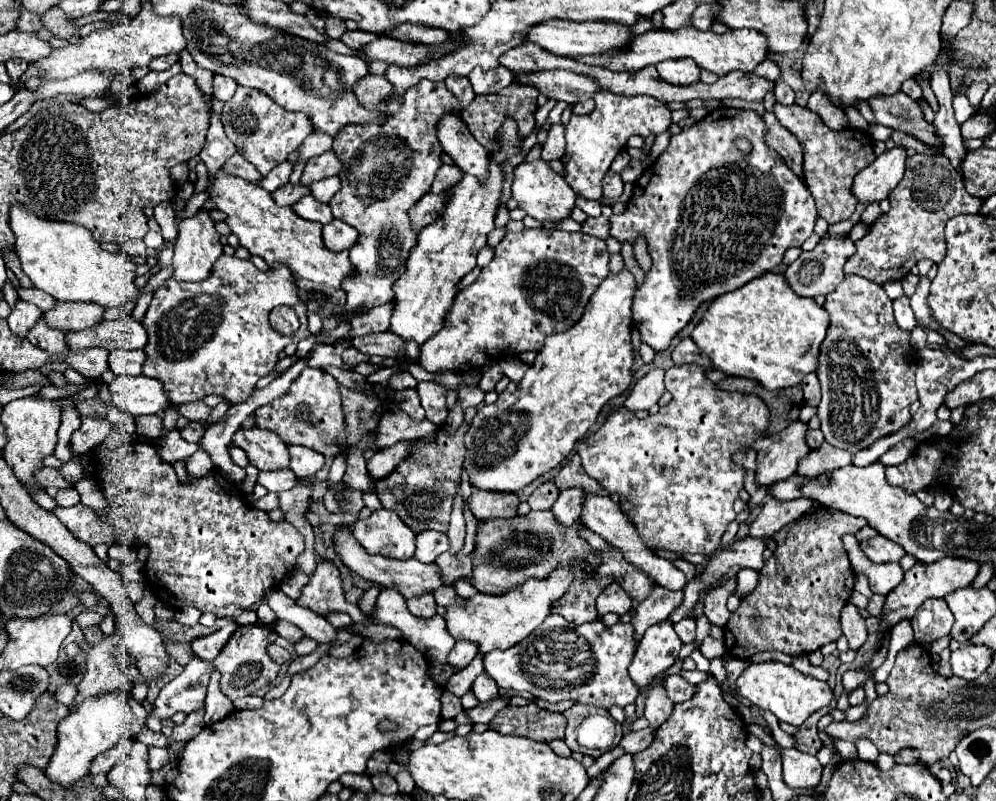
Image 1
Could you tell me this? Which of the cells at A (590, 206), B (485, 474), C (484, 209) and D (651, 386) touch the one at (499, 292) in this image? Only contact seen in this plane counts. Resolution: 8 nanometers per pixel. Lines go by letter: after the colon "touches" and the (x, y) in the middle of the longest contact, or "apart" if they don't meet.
A: apart
B: touches (578, 319)
C: touches (443, 320)
D: apart

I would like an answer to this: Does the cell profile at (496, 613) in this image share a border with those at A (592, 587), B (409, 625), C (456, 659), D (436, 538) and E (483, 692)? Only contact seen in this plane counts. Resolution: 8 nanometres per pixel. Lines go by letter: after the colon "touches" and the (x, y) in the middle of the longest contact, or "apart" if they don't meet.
A: touches (567, 589)
B: touches (447, 630)
C: touches (470, 642)
D: apart
E: apart

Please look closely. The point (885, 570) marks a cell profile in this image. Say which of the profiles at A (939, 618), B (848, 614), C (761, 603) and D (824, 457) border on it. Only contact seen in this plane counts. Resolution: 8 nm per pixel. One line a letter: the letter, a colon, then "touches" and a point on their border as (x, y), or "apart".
A: apart
B: apart
C: touches (846, 549)
D: apart

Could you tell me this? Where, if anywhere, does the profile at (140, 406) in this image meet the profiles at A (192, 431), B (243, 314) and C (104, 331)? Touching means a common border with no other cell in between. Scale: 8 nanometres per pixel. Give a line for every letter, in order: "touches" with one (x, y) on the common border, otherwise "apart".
A: apart
B: touches (160, 384)
C: apart

